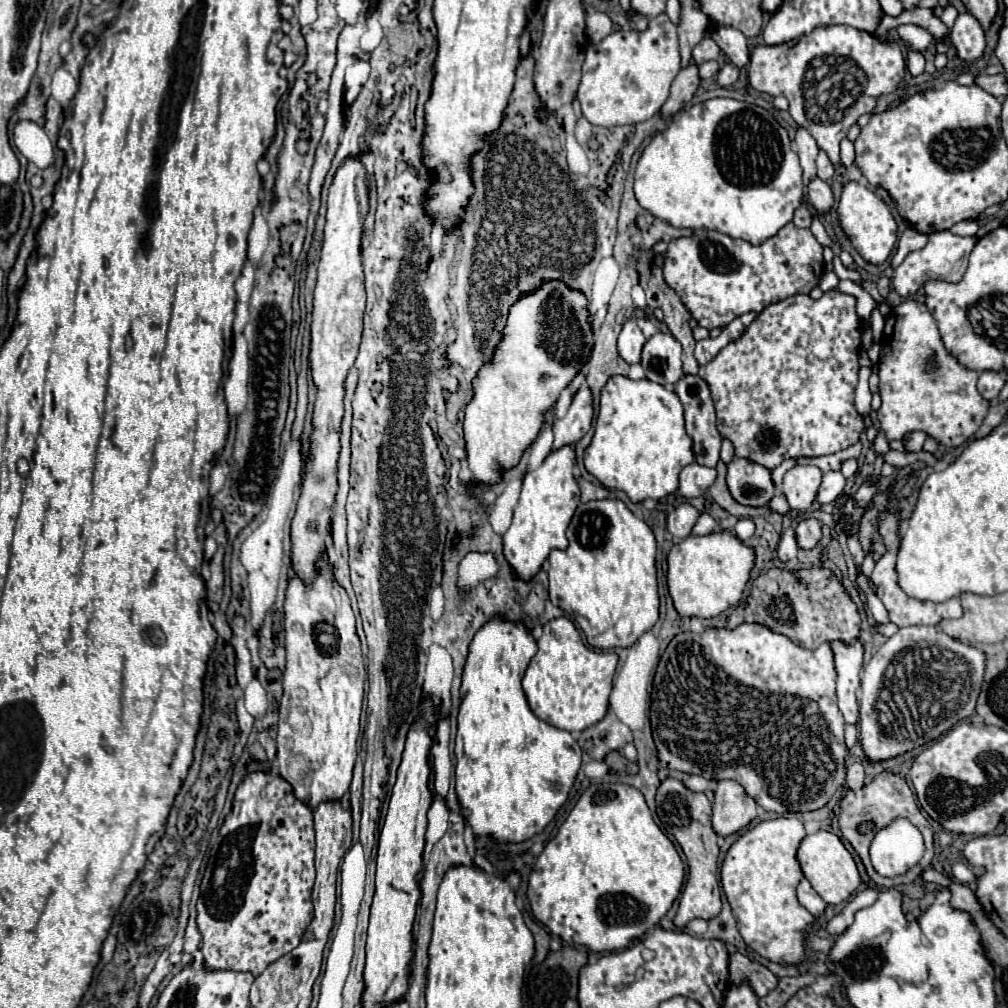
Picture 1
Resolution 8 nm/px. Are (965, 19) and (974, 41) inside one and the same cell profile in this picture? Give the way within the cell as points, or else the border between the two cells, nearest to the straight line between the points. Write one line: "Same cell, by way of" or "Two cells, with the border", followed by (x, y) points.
Same cell, by way of (977, 39)

